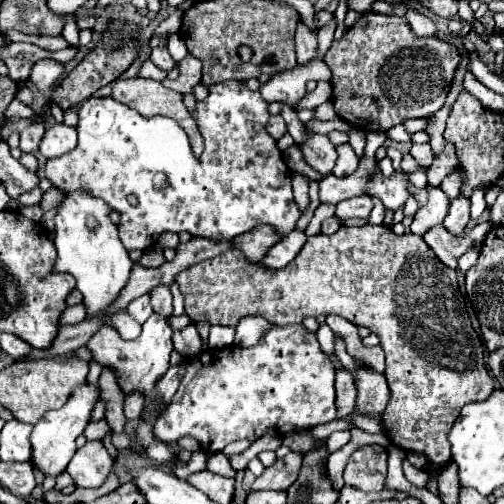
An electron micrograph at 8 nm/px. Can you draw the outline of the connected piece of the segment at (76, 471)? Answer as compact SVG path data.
M94 440L76 450L66 472L74 478L78 488L98 488L112 470L112 466L114 460L104 448L102 440Z

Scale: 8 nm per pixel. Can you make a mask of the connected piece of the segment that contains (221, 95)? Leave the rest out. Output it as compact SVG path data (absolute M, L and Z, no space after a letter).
M238 80L212 84L208 90L208 98L196 102L196 110L190 112L204 138L204 152L200 158L194 156L190 140L178 122L164 116L144 118L114 98L88 98L78 110L76 148L66 156L46 160L44 176L60 190L86 188L120 212L122 218L118 230L128 252L148 250L166 230L186 230L192 236L230 240L258 224L270 224L282 236L290 234L300 218L300 208L294 202L290 170L282 158L278 142L266 132L266 124L270 120L268 102L262 100L260 92L252 92L244 82Z

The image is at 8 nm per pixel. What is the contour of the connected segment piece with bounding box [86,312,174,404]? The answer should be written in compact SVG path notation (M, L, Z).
M156 312L144 322L142 326L142 334L132 340L132 342L126 342L118 336L118 332L104 324L100 326L100 330L90 338L90 342L86 344L92 354L94 354L94 360L100 362L102 366L110 366L116 376L118 376L118 384L122 386L124 392L132 392L132 390L140 390L144 392L146 396L146 404L148 404L148 398L154 396L152 394L152 388L154 388L154 382L168 370L168 360L170 360L170 352L172 352L172 326L168 324L168 318L164 316L158 316Z

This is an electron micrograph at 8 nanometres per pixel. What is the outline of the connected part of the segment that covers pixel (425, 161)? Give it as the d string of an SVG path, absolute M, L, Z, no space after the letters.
M412 144L410 148L410 154L416 158L416 162L420 166L430 166L432 164L432 158L430 158L430 148L428 144Z

